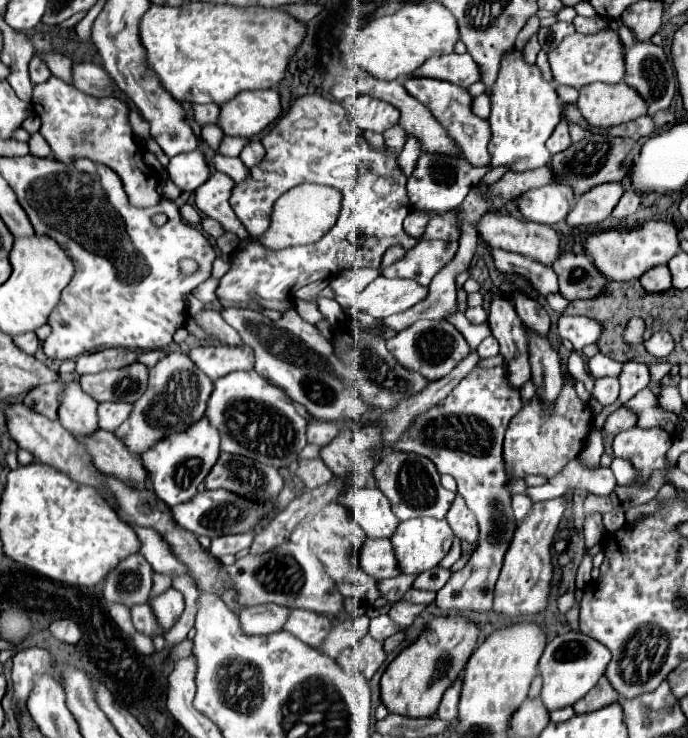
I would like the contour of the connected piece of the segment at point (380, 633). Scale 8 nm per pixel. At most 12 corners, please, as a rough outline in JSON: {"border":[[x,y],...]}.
{"border":[[377,615],[371,619],[369,635],[377,641],[405,627],[391,621],[389,615]]}

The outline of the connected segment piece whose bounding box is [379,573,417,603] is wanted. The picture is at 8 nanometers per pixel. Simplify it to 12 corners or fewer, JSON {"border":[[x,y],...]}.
{"border":[[417,575],[381,581],[383,597],[389,603],[401,599],[413,585]]}

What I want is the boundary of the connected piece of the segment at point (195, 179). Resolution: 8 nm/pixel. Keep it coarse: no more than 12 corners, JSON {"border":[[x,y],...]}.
{"border":[[195,149],[173,157],[167,173],[181,191],[209,179],[209,165]]}

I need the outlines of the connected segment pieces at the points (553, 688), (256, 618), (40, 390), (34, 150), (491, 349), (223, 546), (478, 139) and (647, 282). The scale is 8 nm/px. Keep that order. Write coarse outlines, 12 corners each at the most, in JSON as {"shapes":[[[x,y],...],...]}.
{"shapes":[[[581,631],[557,635],[539,661],[555,711],[605,675],[611,651]],[[245,607],[239,615],[249,635],[283,631],[289,607]],[[61,383],[41,385],[23,399],[25,407],[57,419]],[[39,133],[29,137],[35,157],[51,157],[49,143]],[[487,337],[479,347],[479,357],[495,357],[499,353],[499,343]],[[255,531],[215,537],[209,551],[217,559],[251,547]],[[429,77],[403,87],[457,141],[469,163],[489,163],[489,121],[465,87]],[[653,267],[641,275],[647,291],[667,291],[671,287],[669,267]]]}

